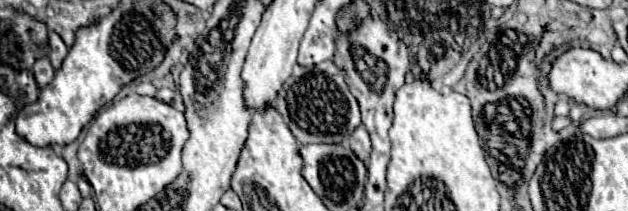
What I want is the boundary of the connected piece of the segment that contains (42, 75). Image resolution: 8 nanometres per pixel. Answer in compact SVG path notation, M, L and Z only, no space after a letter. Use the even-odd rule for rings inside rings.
M42 57L42 59L38 59L38 63L34 63L32 73L34 73L36 83L38 83L40 87L44 87L46 83L52 81L52 77L54 77L54 67L50 65L48 57Z

